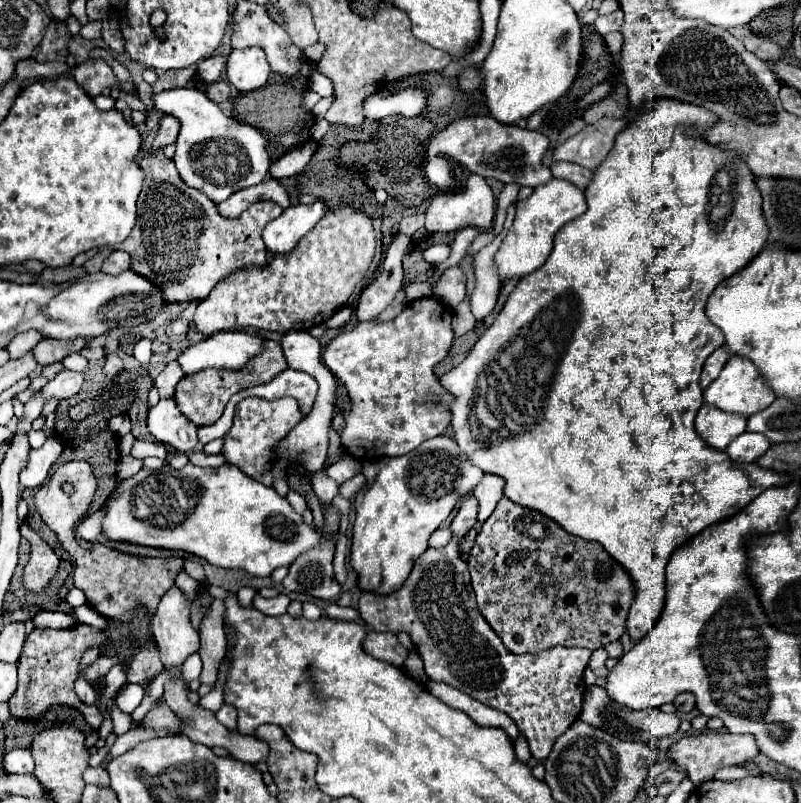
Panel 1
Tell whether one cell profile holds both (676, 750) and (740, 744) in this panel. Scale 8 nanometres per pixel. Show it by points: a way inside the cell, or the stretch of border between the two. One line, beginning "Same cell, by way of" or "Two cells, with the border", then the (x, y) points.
Same cell, by way of (708, 743)

